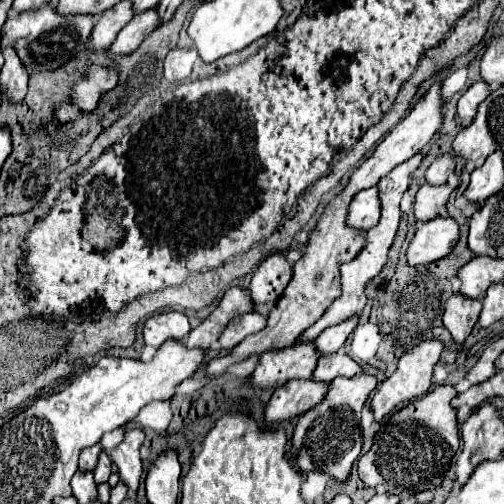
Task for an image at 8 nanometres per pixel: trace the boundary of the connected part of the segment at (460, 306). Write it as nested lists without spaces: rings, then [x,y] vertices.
[[[454,293],[448,299],[444,309],[444,327],[452,333],[456,343],[464,343],[466,337],[472,333],[474,323],[482,311],[482,303],[478,299],[464,299],[460,293]]]

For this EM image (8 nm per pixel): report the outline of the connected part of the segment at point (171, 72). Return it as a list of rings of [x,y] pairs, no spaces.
[[[172,49],[164,61],[166,81],[184,81],[192,73],[192,65],[198,59],[196,49]]]

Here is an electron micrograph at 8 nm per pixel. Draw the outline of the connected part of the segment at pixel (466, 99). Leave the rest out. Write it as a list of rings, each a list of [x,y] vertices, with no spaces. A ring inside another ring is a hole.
[[[478,81],[474,83],[458,101],[458,115],[462,119],[474,119],[476,115],[476,109],[478,105],[488,97],[490,93],[490,87],[484,83],[484,81]]]

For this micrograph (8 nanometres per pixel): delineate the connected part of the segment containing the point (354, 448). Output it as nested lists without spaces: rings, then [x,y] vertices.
[[[356,375],[352,379],[334,379],[328,385],[326,397],[310,411],[306,411],[292,435],[292,459],[302,473],[322,471],[332,479],[344,483],[350,477],[354,461],[362,451],[362,435],[360,435],[360,413],[368,399],[368,395],[376,389],[374,375]]]

